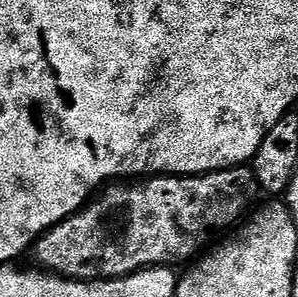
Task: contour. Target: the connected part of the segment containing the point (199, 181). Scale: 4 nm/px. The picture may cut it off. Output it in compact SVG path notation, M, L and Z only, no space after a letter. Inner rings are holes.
M246 165L227 167L225 171L210 171L206 175L160 175L146 177L141 181L118 181L95 194L75 215L69 215L51 231L38 236L38 241L32 248L32 256L39 263L35 263L39 268L64 275L68 279L87 281L119 279L125 275L135 275L146 267L175 265L174 263L182 263L185 259L193 260L209 239L241 224L247 212L255 206L254 198L257 195L260 195L258 182L253 170Z

